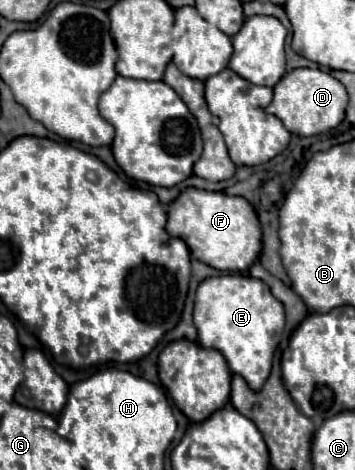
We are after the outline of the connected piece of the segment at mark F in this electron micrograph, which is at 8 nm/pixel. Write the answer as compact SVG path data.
M187 188L181 192L181 196L171 202L167 206L167 226L165 230L173 236L173 238L181 238L189 250L191 256L215 270L227 270L227 272L241 272L247 274L251 264L257 262L261 248L263 248L263 232L261 232L261 224L259 218L253 210L253 206L241 198L241 196L227 196L223 192L207 192L207 190L197 190L197 188Z

